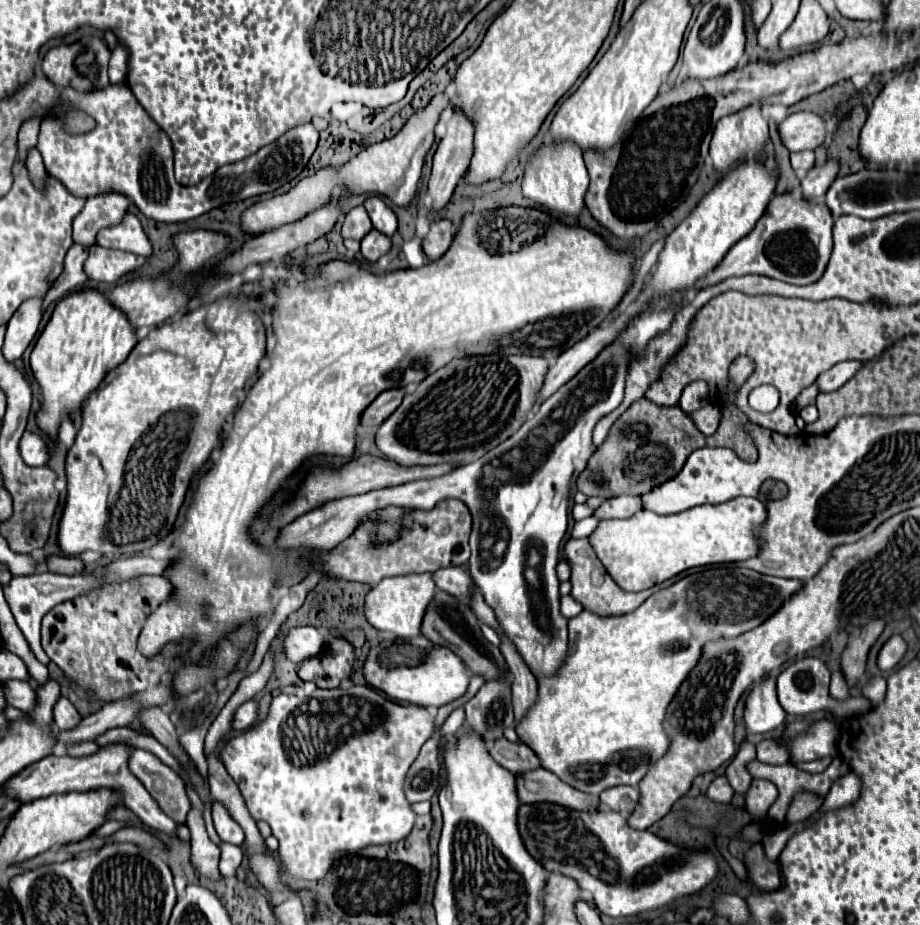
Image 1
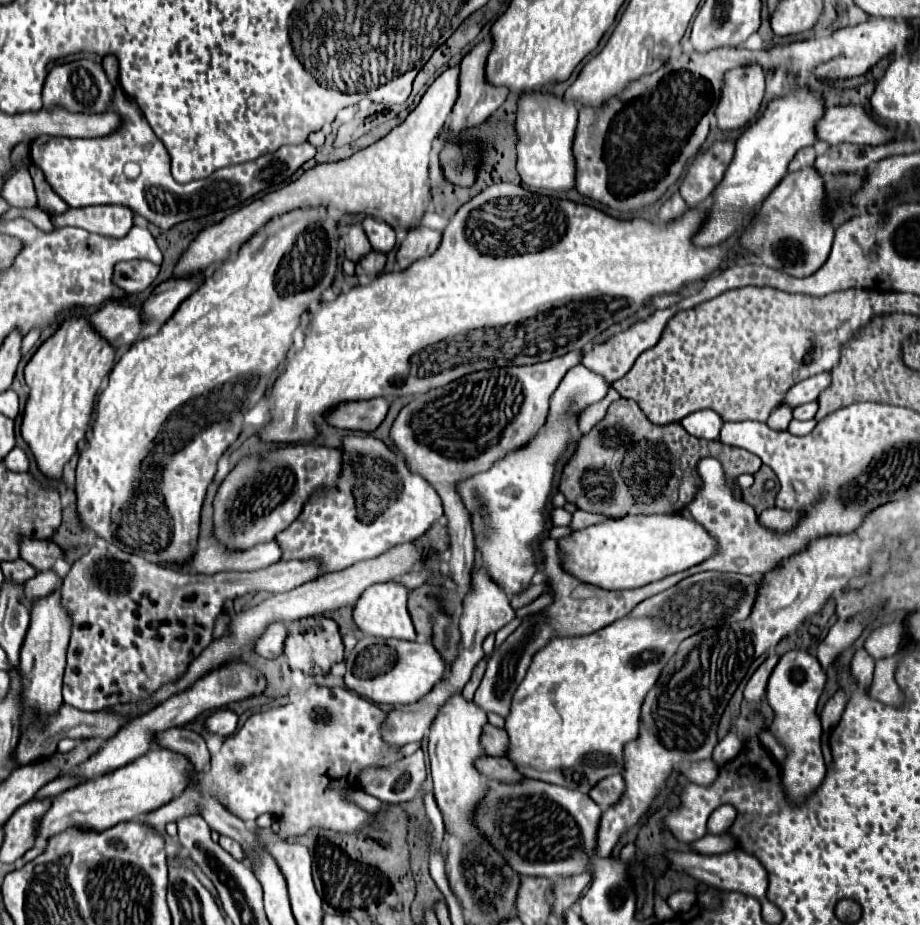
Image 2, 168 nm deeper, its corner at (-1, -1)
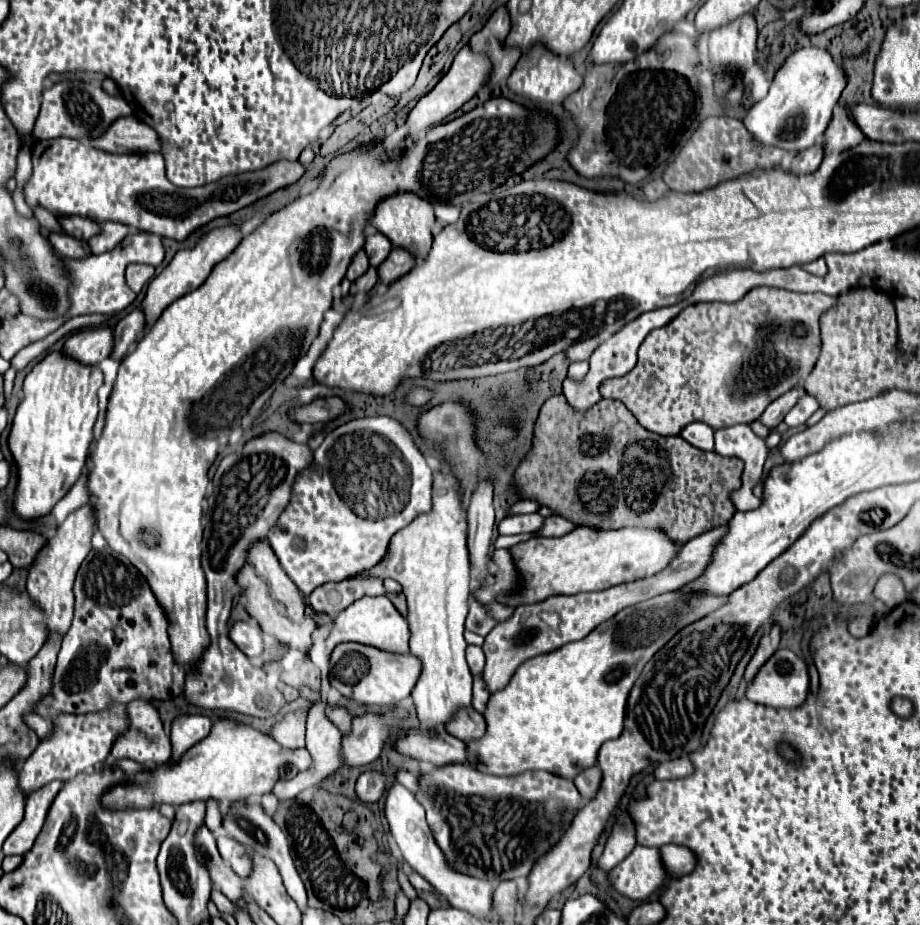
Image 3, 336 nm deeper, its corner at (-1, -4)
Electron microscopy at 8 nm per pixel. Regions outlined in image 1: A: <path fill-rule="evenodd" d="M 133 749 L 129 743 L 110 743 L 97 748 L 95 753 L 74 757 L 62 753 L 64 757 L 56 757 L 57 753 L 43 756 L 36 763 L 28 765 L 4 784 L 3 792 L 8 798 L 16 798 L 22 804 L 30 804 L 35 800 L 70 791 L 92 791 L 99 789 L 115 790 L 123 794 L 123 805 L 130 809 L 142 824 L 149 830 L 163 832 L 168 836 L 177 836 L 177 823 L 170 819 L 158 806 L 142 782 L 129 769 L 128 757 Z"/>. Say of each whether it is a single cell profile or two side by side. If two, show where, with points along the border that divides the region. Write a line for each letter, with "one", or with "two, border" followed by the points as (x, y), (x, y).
A: one

